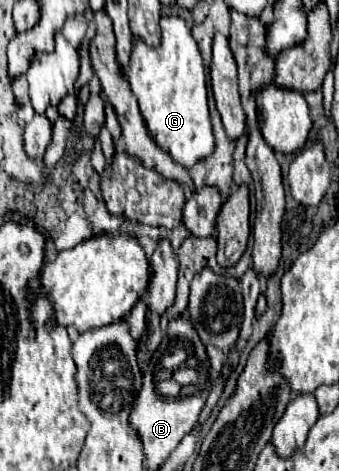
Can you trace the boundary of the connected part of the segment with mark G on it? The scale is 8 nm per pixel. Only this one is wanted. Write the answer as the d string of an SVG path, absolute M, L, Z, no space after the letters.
M163 16L161 18L161 44L157 48L149 48L143 40L133 42L131 62L127 66L127 80L131 84L133 94L139 100L141 116L145 120L145 126L149 128L149 134L153 136L155 144L159 148L165 148L177 164L191 168L197 160L203 160L215 152L215 136L211 130L211 118L207 108L207 76L201 60L201 52L197 48L197 42L191 36L191 30L185 26L183 18L179 16Z

